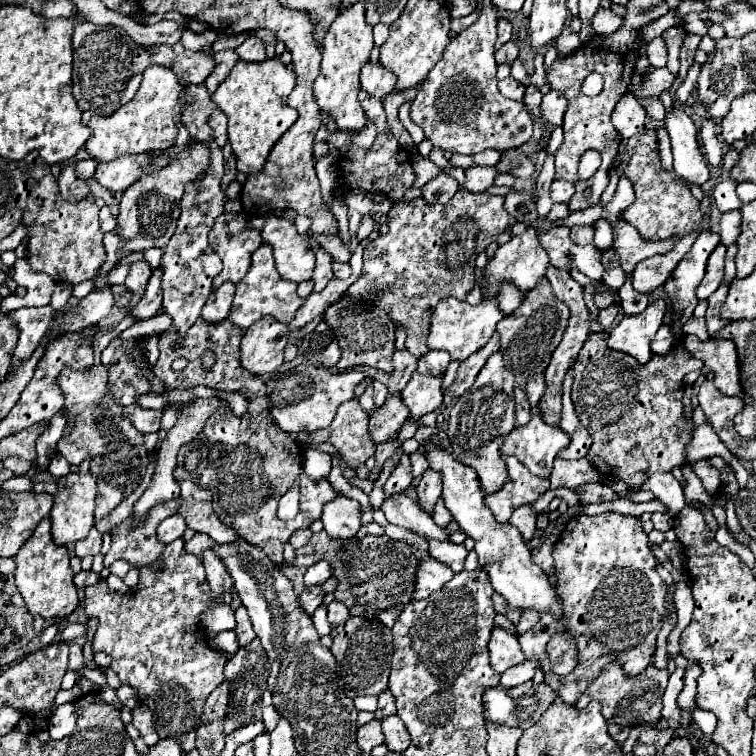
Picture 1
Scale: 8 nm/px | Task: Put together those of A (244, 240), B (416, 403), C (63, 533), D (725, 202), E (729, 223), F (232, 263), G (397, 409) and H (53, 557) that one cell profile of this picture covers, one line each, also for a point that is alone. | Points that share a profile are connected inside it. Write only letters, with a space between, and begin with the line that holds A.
A F
B
C
D
E
G
H

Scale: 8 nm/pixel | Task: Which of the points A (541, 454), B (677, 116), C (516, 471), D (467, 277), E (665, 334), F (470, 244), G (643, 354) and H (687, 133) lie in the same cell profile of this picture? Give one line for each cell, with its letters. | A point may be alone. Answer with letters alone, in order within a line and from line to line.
A
B H
C
D F
E
G

